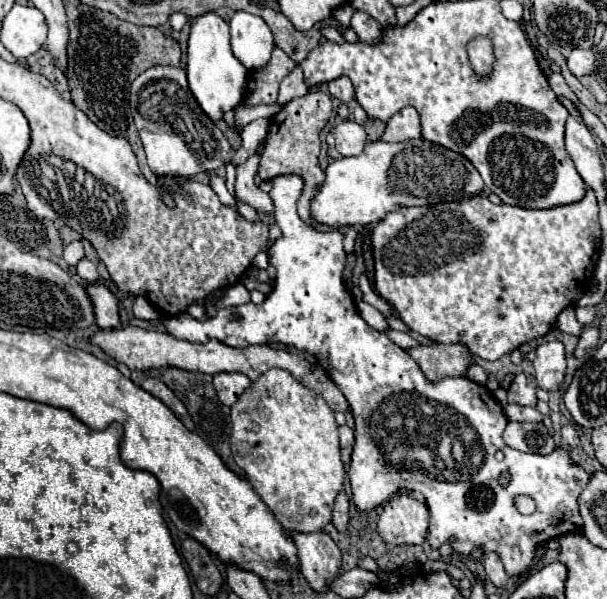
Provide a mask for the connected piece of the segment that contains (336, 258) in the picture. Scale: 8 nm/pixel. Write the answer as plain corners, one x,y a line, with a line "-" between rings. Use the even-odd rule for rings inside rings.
277,176
273,178
273,188
269,192
271,200
273,200
273,206
275,206
275,222
279,224
281,228
281,238
277,238
267,254
269,254
269,262
277,268
277,278
275,278
275,286
273,286
273,292
265,298
263,304
243,304
243,306
233,306
233,308
221,308
217,310
217,314
213,318
203,318
203,320
195,320
193,316
189,314
181,314
181,316
175,316
175,318
165,318
161,320
165,330
181,340
189,340
189,342
205,342
205,340
221,340
223,344
227,346
235,346
235,348
245,348
245,346
251,346
251,344
271,344
271,342
281,342
285,346
293,346
297,350
303,350
303,352
309,352
311,356
315,356
315,360
319,360
321,368
329,374
329,378
337,384
337,388
345,394
347,402
349,402
349,408
351,408
351,414
355,418
355,444
353,444
353,454
351,454
351,462
349,462
349,470
347,470
347,476
349,476
349,482
351,482
351,490
353,490
353,504
357,508
359,514
369,514
371,510
375,510
377,506
383,506
391,496
407,490
407,492
419,492
423,494
425,502
427,502
427,508
429,508
429,534
427,534
427,542
433,546
433,548
439,548
445,540
449,538
455,538
459,542
453,544
453,550
463,554
463,556
469,556
471,550
477,546
477,544
483,544
485,552
497,552
505,564
505,570
509,576
517,576
521,572
525,572
531,562
533,562
533,556
535,556
535,548
551,538
559,538
567,532
577,532
581,530
581,516
579,516
579,508
577,508
577,496
581,494
581,490
585,488
587,480
589,480
589,474
577,466
569,454
563,450
563,448
555,448
551,454
547,456
541,456
541,454
525,454
525,452
519,452
519,450
513,450
509,448
505,442
503,442
503,430
505,430
505,424
507,424
507,416
499,404
499,400
489,394
489,390
483,386
483,384
477,384
465,376
447,376
443,380
437,380
437,382
431,382
419,368
419,364
403,350
399,348
395,342
391,342
387,338
387,334
381,334
381,332
375,332
373,328
367,326
367,322
359,316
357,308
355,308
355,302
349,294
349,290
345,288
343,284
343,268
345,268
345,250
343,250
343,232
335,230
335,232
317,232
315,228
307,226
299,216
297,216
297,200
303,192
303,180
299,176
-
233,314
239,314
241,320
231,320
-
497,450
503,450
505,454
505,460
495,460
495,452
-
517,496
531,496
537,504
537,510
529,516
523,516
521,512
517,512
517,506
515,506
515,498

